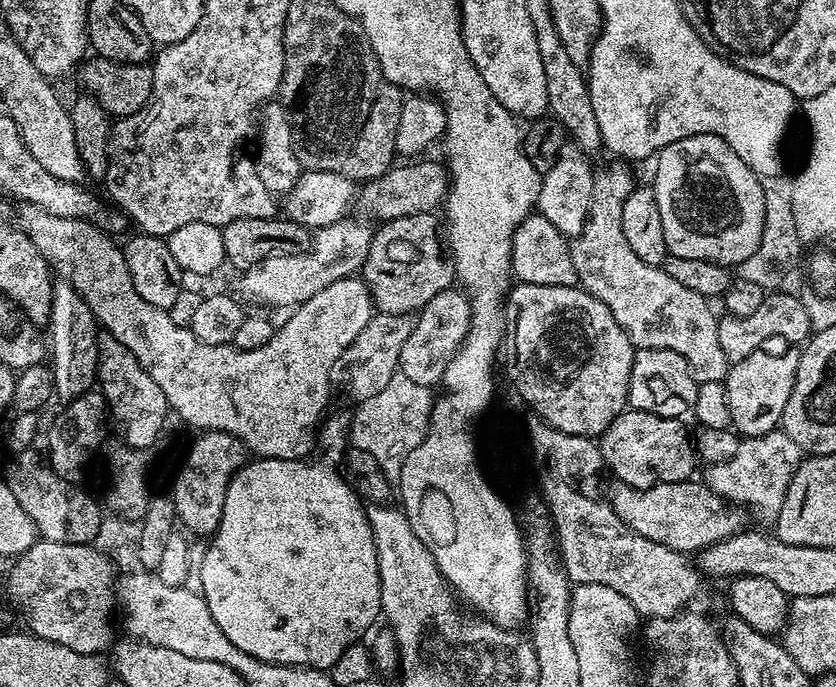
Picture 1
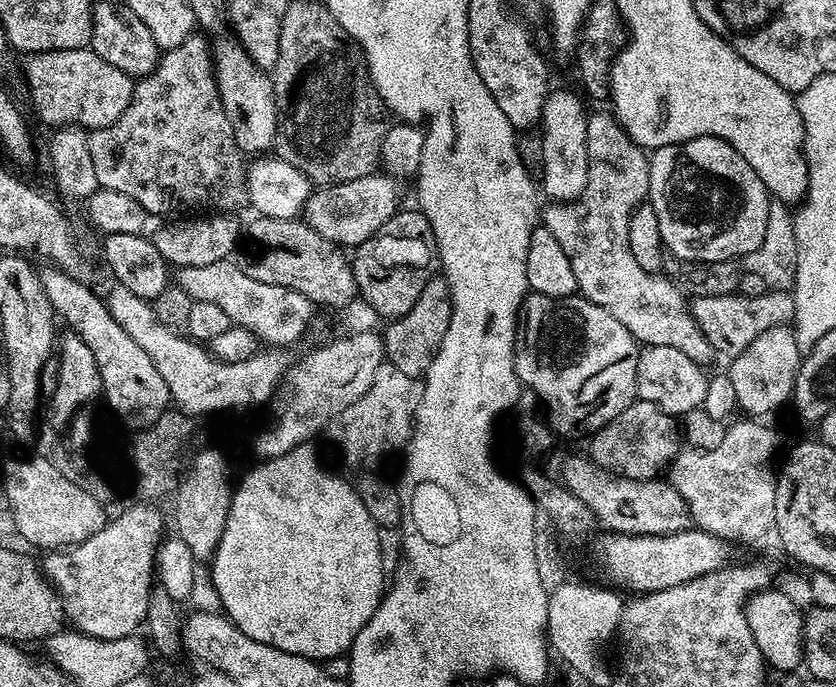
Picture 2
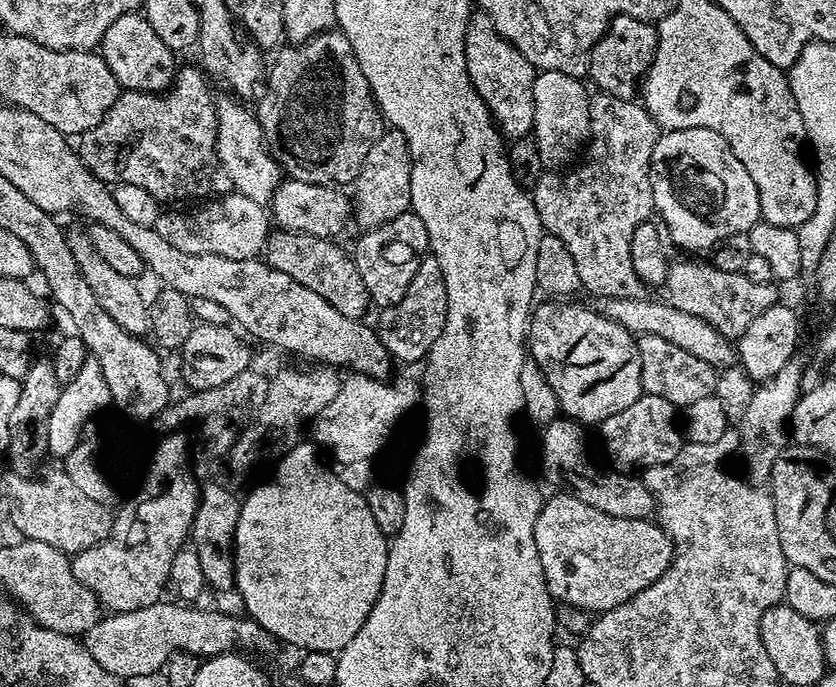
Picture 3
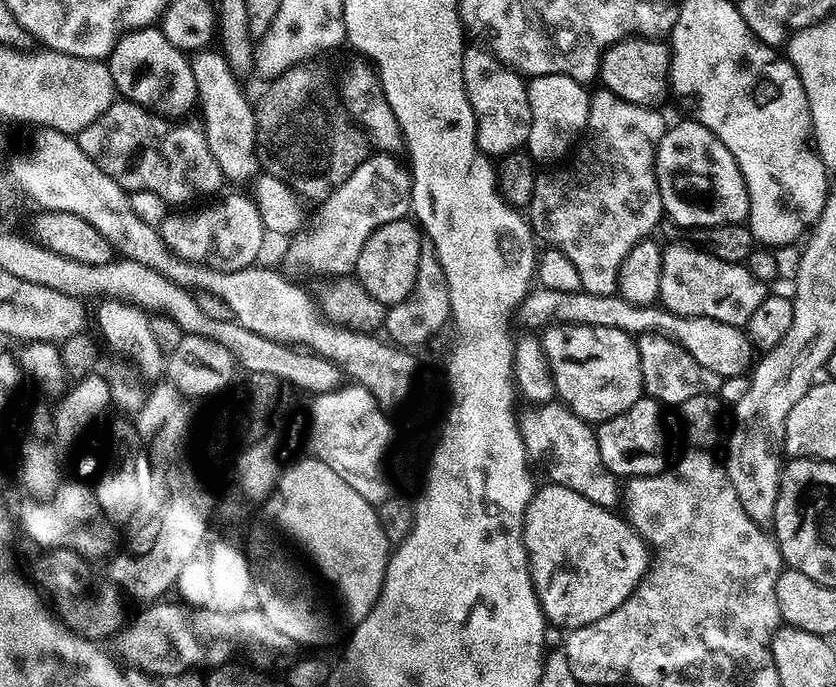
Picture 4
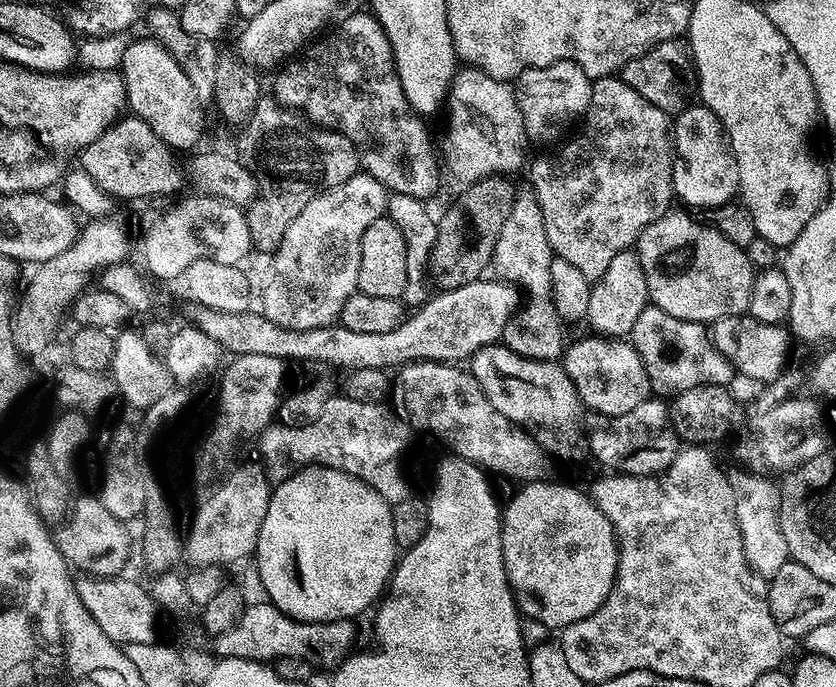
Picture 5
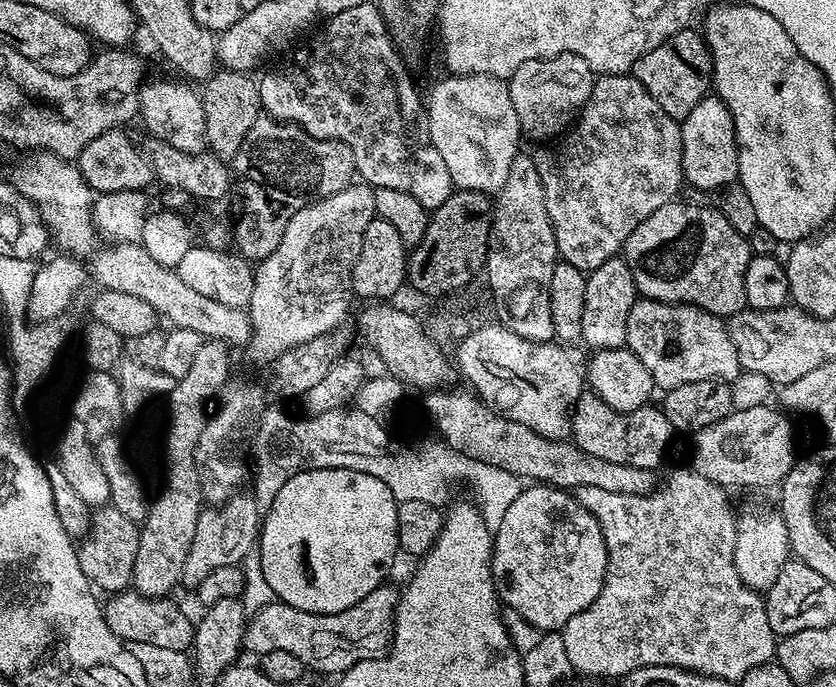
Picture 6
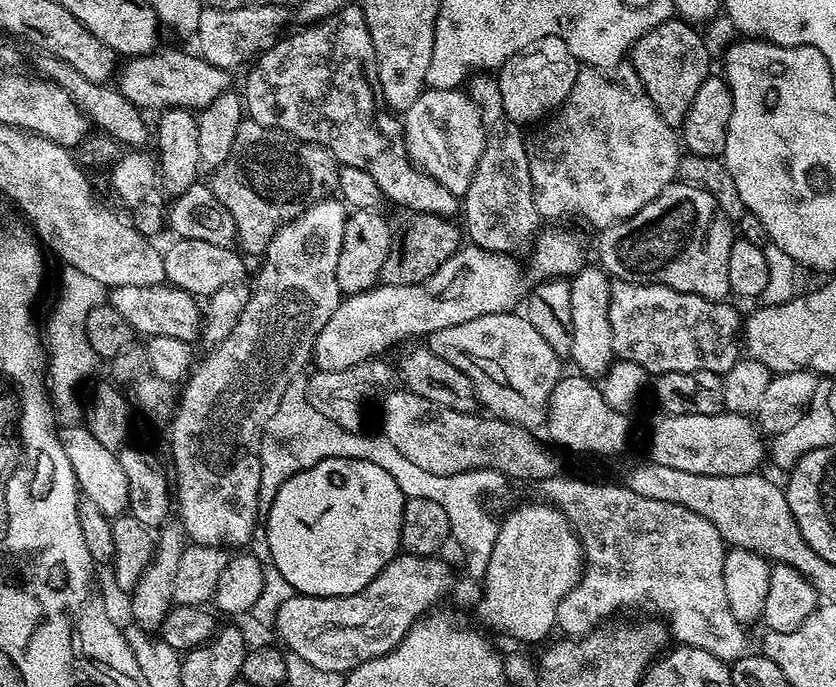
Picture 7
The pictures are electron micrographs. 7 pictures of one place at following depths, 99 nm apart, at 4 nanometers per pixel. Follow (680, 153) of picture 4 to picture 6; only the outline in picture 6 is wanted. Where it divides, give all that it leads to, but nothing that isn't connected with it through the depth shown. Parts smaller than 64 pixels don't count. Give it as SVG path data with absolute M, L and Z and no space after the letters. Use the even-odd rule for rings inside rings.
M709 94L703 96L686 114L680 124L680 137L682 138L682 170L685 181L704 192L723 190L730 184L737 183L740 171L738 170L738 146L736 145L736 131L734 118L730 110L719 96Z

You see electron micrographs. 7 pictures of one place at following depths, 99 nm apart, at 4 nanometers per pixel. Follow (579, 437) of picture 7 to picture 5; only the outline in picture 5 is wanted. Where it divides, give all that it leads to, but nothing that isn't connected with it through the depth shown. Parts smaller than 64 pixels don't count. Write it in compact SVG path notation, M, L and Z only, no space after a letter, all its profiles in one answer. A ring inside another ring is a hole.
M649 398L644 400L630 414L621 416L600 416L597 424L587 429L588 451L598 463L612 474L623 474L625 476L654 476L664 472L674 462L674 458L680 452L682 442L672 425L672 419L668 413L669 405L660 398Z

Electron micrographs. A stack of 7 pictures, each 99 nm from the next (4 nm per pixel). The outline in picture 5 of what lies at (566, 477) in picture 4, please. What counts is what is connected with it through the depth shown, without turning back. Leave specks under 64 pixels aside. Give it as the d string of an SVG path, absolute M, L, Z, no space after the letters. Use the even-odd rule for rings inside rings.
M497 342L486 345L473 353L470 357L470 371L476 377L481 390L490 398L490 406L498 410L498 414L506 414L510 422L519 428L525 428L538 442L538 446L549 457L557 456L560 460L580 460L589 455L588 437L584 415L586 409L574 382L570 382L570 374L566 374L563 363L526 359L524 356L514 354L514 350L504 347Z

